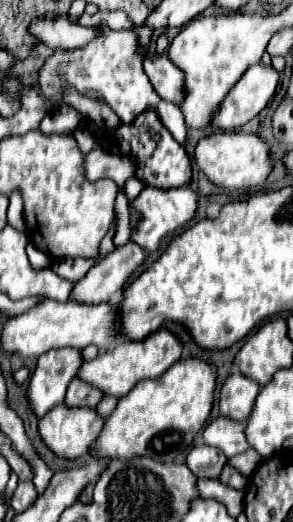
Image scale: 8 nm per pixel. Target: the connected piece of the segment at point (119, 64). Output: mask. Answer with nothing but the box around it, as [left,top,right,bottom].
[39,25,187,143]

